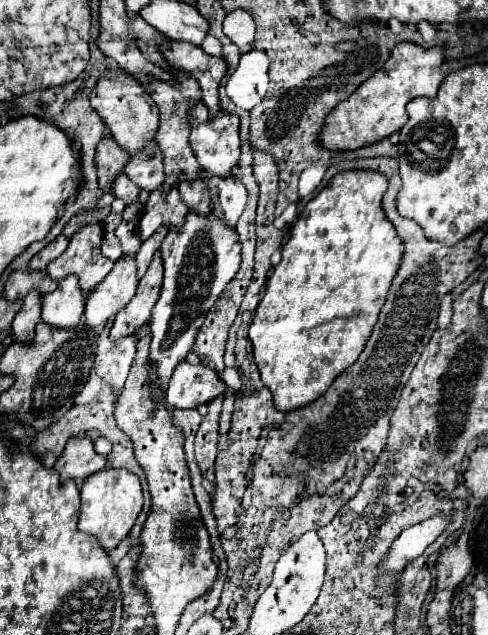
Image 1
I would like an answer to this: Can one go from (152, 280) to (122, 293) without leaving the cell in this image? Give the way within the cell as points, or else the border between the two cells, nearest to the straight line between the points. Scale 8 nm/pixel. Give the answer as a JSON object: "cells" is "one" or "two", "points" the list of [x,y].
{"cells":"two","points":[[115,316],[135,296],[135,293],[138,291],[140,278]]}

